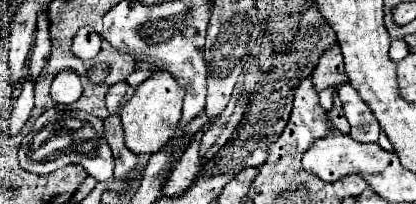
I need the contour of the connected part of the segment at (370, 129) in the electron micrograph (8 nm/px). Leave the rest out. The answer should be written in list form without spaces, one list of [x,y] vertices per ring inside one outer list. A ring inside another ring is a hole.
[[[351,84],[339,86],[339,98],[345,110],[345,118],[351,126],[351,136],[357,142],[377,142],[381,126],[377,124],[377,118],[373,116],[369,106],[359,98]]]

